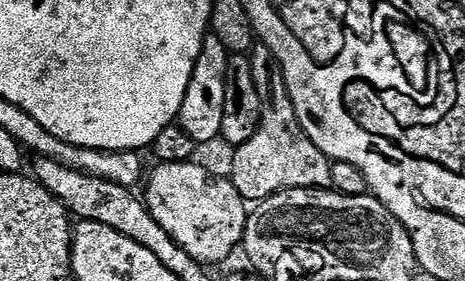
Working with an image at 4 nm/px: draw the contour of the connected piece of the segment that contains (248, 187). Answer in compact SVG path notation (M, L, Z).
M259 44L249 54L253 68L253 84L257 84L257 96L263 101L261 120L255 135L245 144L234 147L229 177L233 188L248 204L256 204L285 189L313 189L331 186L331 162L309 140L297 120L293 100L285 88L285 76L281 64Z

